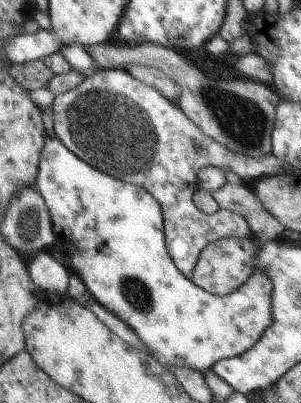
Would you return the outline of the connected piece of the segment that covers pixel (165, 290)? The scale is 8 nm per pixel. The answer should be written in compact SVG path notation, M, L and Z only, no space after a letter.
M50 106L42 108L41 115L44 117L48 141L46 141L44 153L42 153L40 157L40 172L37 174L35 185L40 189L40 193L43 195L45 203L48 205L52 215L56 241L60 247L62 247L63 251L65 251L67 258L67 264L65 264L66 269L68 269L70 273L76 274L82 280L82 283L85 283L86 289L91 293L93 299L99 304L102 304L107 310L110 310L116 317L119 317L128 327L131 327L135 331L135 334L144 342L150 355L154 356L161 364L166 364L166 367L174 364L203 372L212 369L217 361L226 361L228 358L238 357L244 354L245 351L248 351L255 343L258 343L261 335L273 325L273 279L264 270L256 271L255 269L252 277L244 286L240 287L240 289L233 291L232 294L217 296L194 285L194 282L188 281L186 276L182 277L182 273L176 269L171 255L167 252L164 212L161 210L161 204L158 203L157 198L149 191L146 191L146 188L126 182L125 180L119 180L114 175L111 176L107 172L102 172L100 169L80 159L76 153L72 153L60 139L56 137L53 108Z

